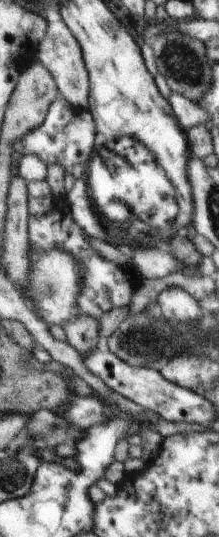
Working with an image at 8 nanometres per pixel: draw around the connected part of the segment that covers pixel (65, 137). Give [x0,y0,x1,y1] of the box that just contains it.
[18,96,95,170]

